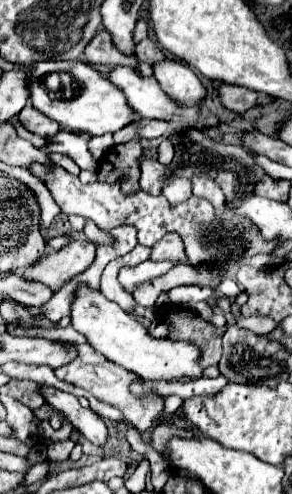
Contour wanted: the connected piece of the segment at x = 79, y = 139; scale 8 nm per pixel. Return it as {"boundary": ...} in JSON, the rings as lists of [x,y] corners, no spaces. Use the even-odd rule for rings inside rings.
{"boundary":[[[61,129],[55,137],[47,141],[47,149],[53,153],[65,153],[69,155],[81,169],[95,171],[97,161],[89,151],[89,141],[91,137],[81,133],[81,131],[65,131]]]}

